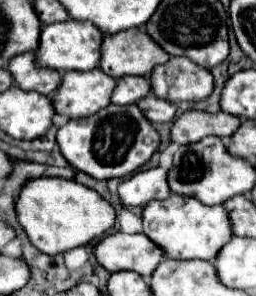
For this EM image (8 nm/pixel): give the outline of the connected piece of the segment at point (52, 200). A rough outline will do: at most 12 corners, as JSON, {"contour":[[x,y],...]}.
{"contour":[[61,178],[29,180],[17,218],[33,246],[63,254],[101,238],[115,208]]}

